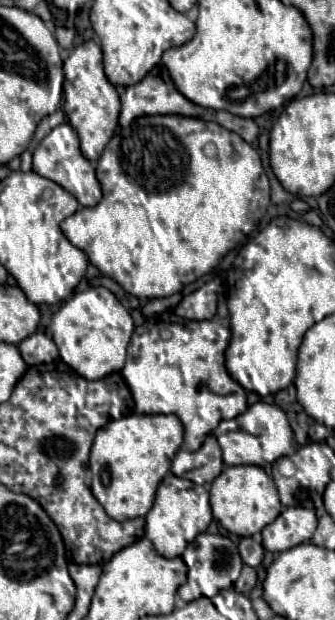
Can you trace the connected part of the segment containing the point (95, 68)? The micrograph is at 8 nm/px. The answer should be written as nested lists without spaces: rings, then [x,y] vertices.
[[[84,41],[74,47],[72,55],[64,61],[64,113],[68,115],[70,125],[80,137],[80,149],[90,161],[98,161],[100,153],[108,145],[118,125],[120,99],[114,85],[106,79],[102,67],[102,49],[94,41]]]

